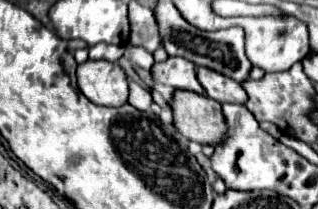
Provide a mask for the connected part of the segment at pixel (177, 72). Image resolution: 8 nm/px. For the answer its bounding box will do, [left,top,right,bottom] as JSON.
[151,58,205,94]

